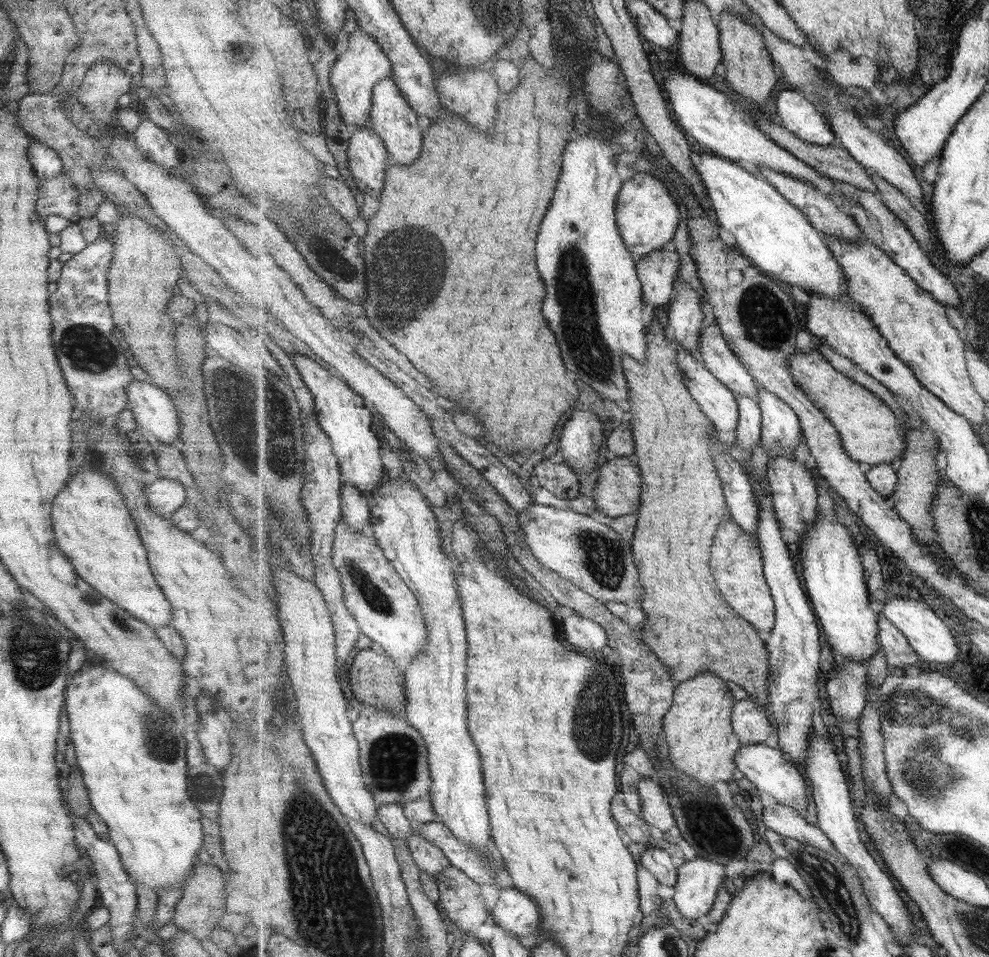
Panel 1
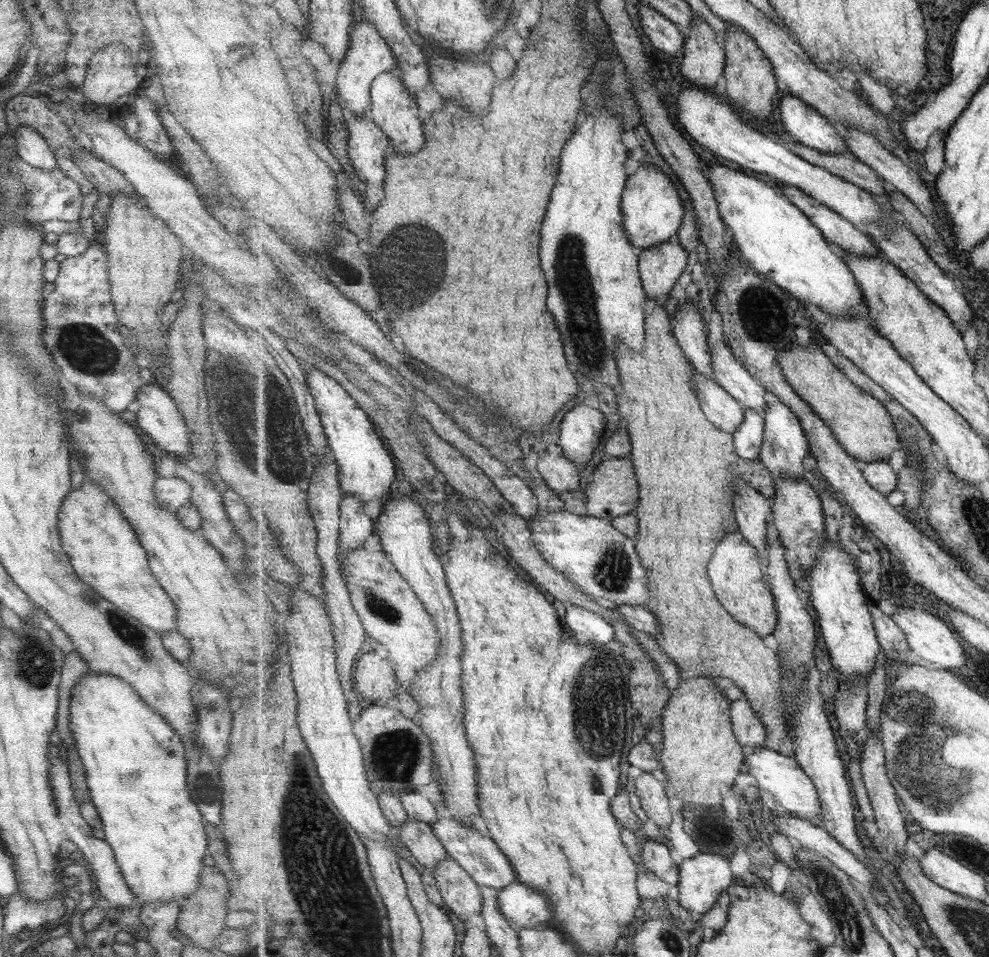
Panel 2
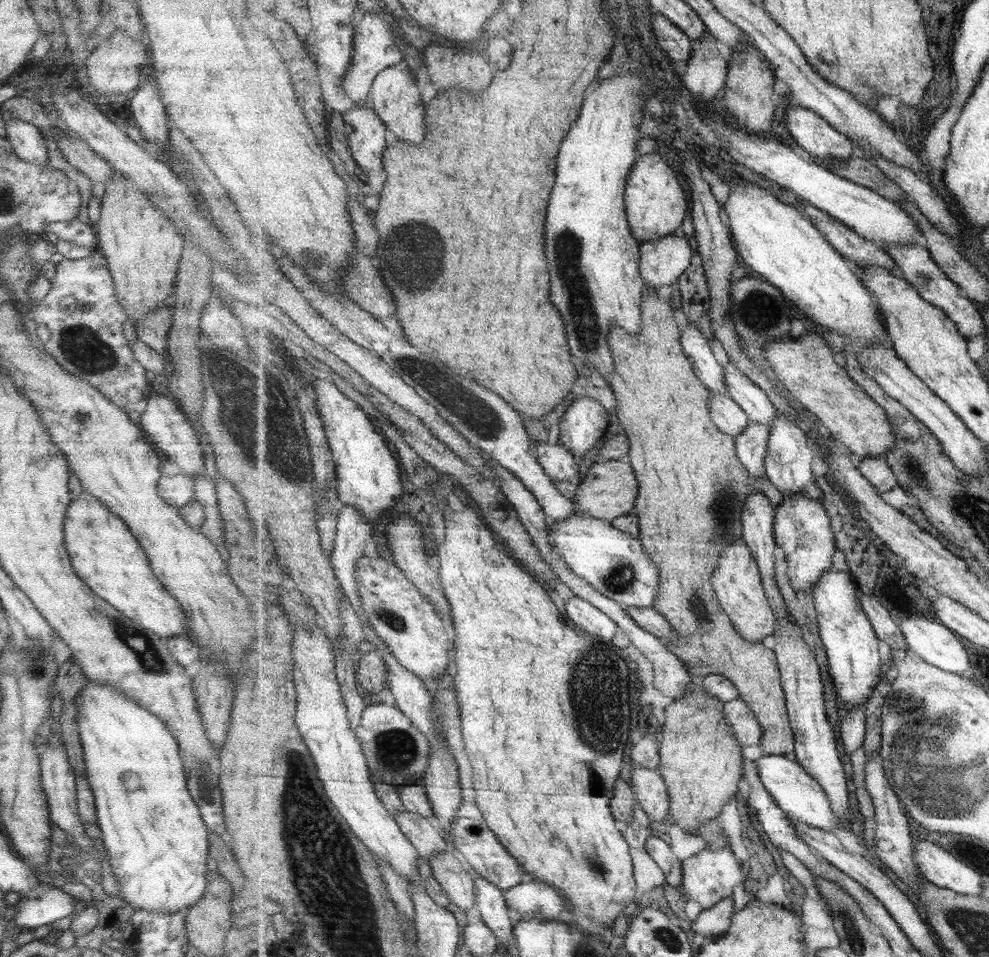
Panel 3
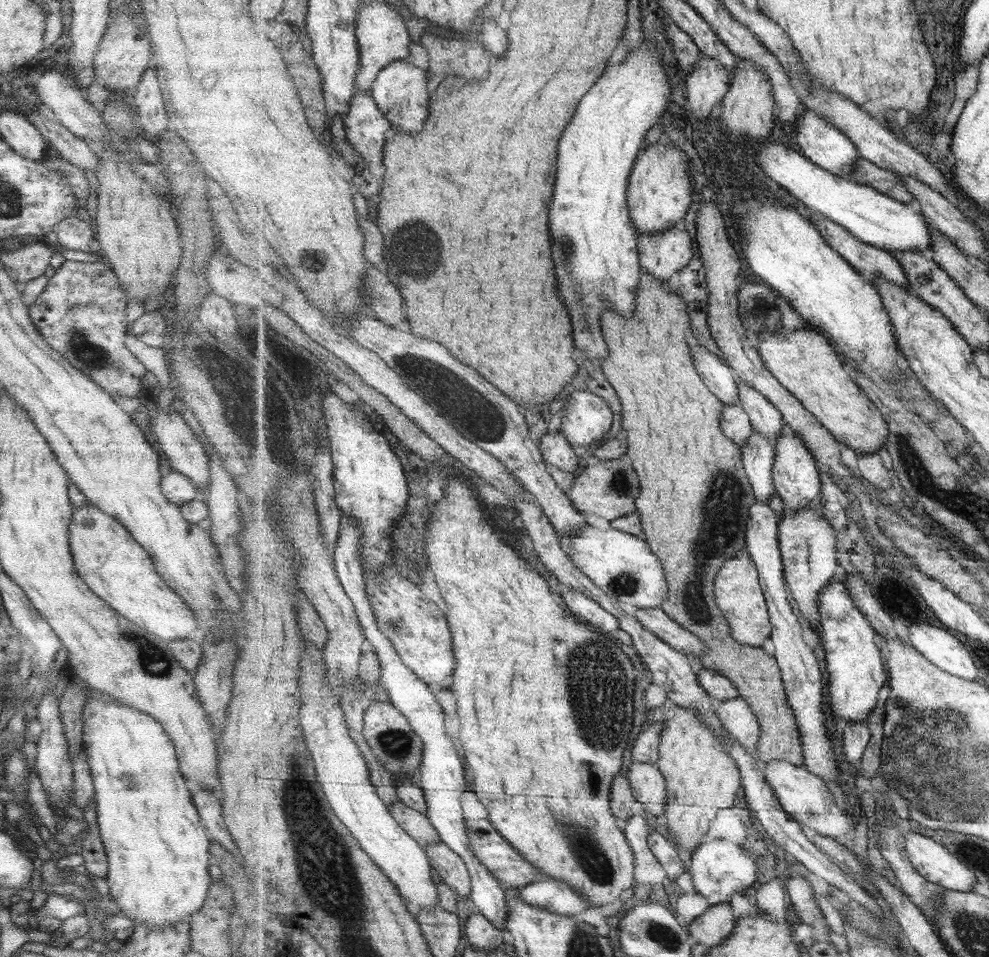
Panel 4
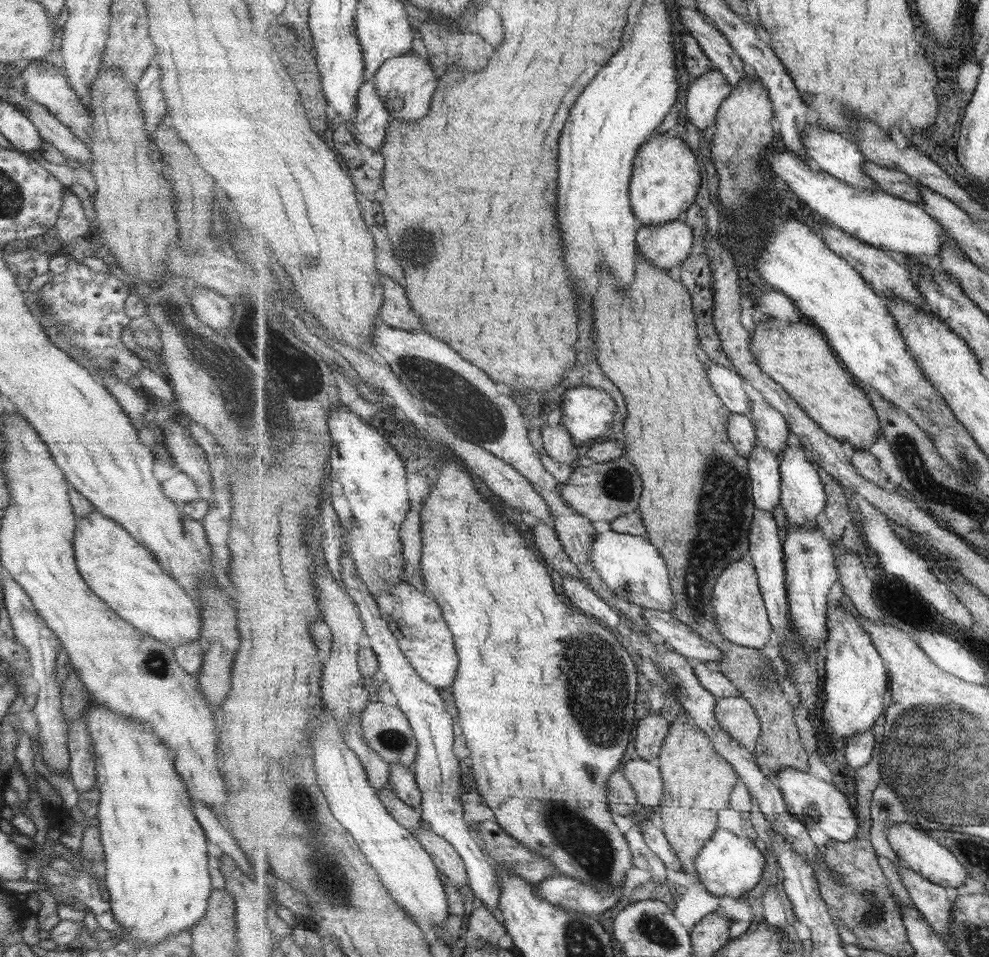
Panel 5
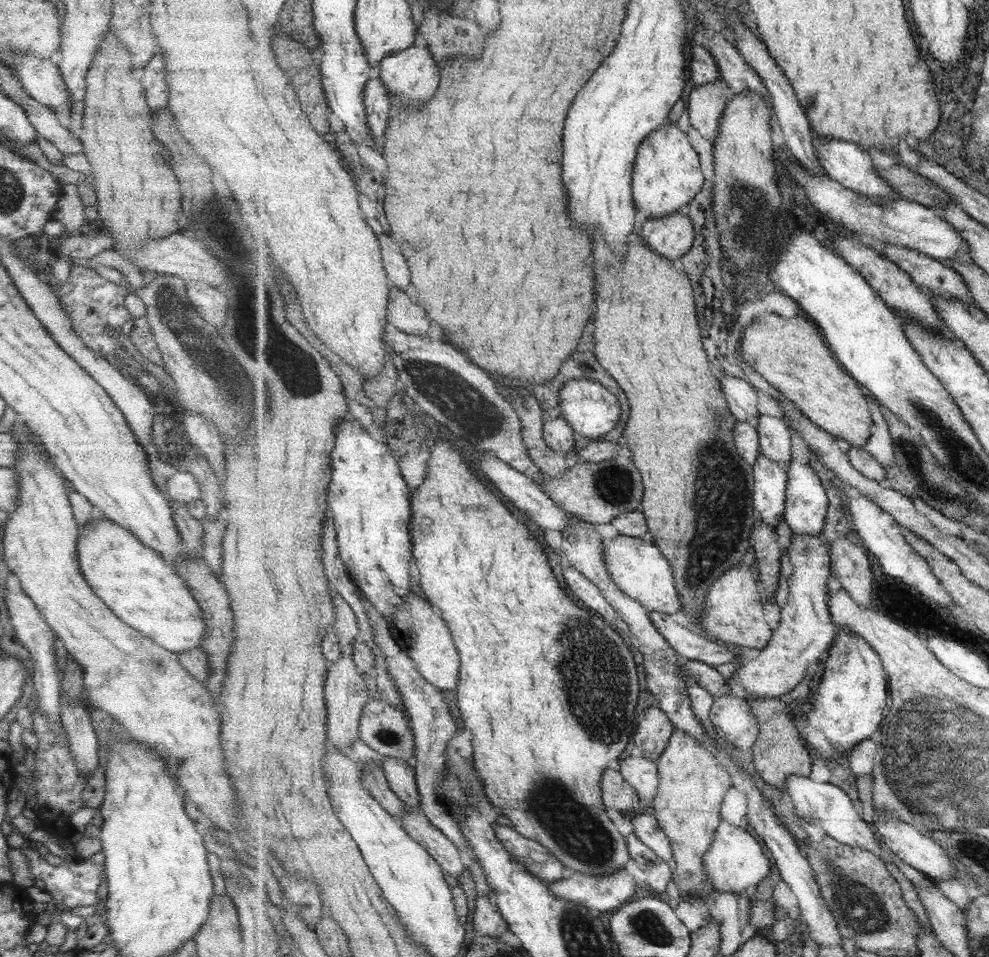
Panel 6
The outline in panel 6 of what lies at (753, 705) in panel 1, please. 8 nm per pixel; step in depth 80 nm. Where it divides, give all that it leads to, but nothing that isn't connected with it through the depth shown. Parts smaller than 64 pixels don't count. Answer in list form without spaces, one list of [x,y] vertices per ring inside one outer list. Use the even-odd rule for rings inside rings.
[[[739,693],[717,697],[711,718],[718,733],[743,752],[750,752],[760,736],[760,720]]]

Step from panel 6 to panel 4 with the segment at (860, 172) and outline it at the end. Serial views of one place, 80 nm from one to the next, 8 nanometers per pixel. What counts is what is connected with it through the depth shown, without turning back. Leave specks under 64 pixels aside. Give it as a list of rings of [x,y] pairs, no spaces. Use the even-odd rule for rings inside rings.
[[[805,111],[799,115],[796,123],[796,144],[800,147],[801,152],[821,168],[841,178],[852,179],[852,172],[856,170],[856,162],[861,158],[860,151],[852,139],[839,131],[828,119],[819,118],[811,112]]]

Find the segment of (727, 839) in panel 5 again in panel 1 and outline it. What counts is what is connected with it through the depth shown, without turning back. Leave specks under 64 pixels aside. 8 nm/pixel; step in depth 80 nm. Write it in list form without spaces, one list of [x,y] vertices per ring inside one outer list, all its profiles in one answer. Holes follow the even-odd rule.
[[[699,857],[695,862],[683,864],[674,886],[676,909],[691,919],[709,914],[725,878],[725,865],[721,863]]]

